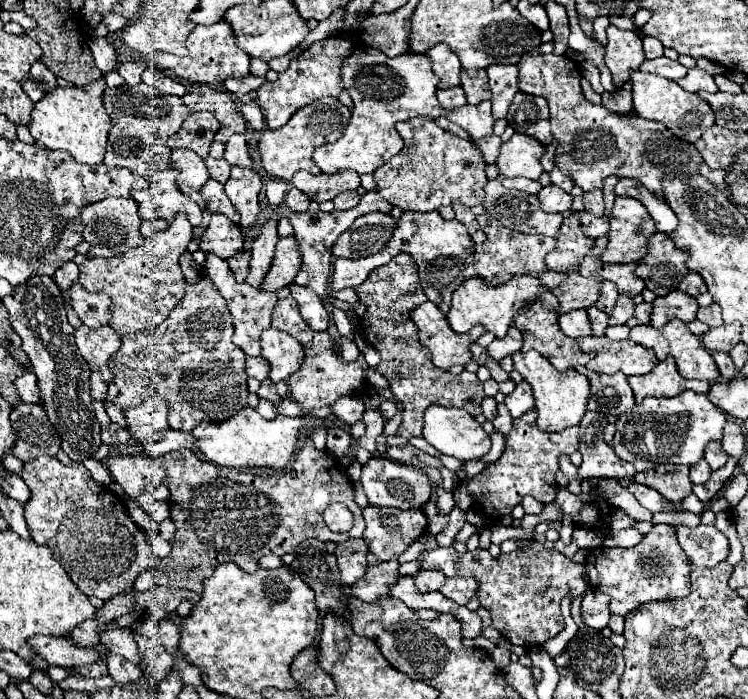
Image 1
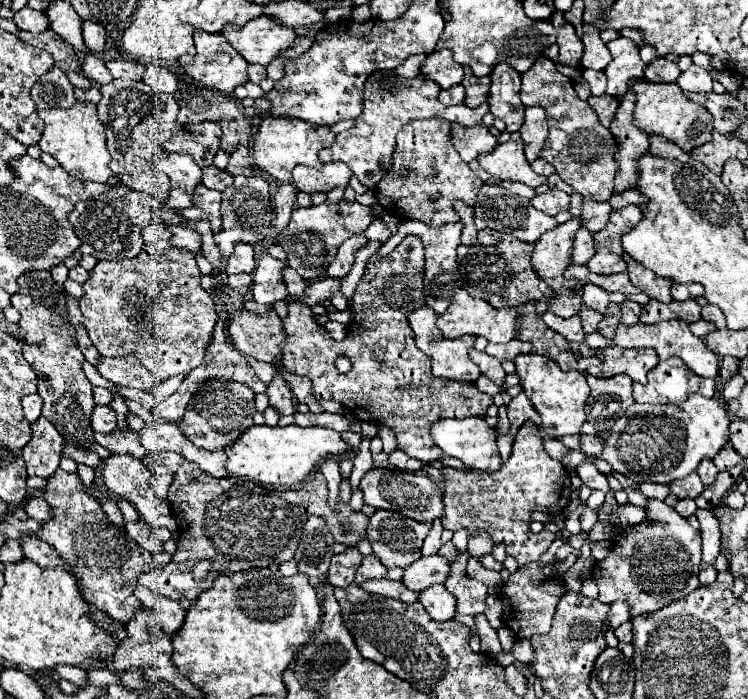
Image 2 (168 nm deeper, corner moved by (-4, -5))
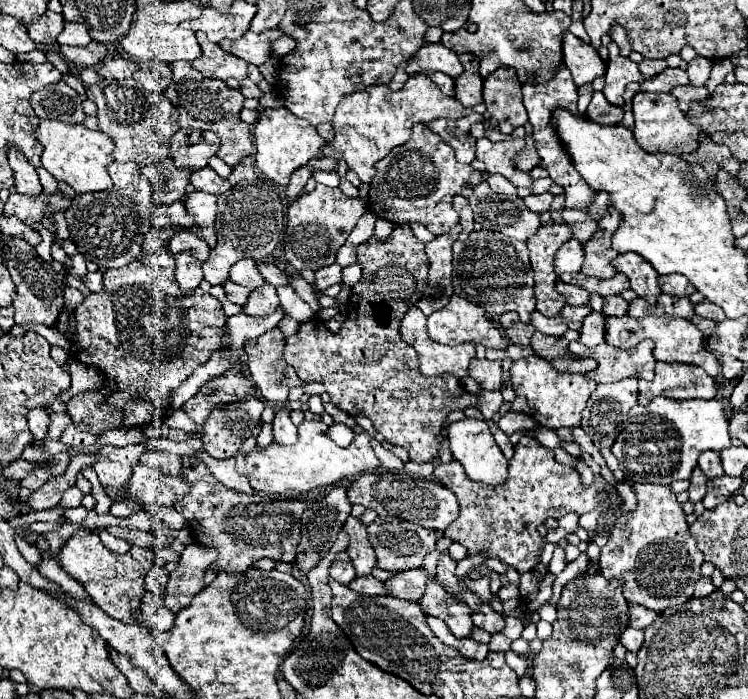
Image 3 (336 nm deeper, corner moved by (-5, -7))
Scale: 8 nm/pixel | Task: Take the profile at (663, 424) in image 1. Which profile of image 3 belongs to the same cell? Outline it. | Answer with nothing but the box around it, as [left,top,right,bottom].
[611,396,729,486]

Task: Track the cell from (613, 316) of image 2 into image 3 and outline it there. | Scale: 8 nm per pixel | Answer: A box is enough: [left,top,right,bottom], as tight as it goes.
[579,312,607,346]

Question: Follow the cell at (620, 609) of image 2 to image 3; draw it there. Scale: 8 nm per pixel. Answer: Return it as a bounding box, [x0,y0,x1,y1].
[629,606,657,628]

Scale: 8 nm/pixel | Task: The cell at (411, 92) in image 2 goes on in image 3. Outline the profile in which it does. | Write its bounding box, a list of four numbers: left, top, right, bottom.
[323,74,485,184]

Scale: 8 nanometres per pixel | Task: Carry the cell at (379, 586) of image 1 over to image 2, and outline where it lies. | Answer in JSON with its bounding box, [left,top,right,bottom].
[356,554,388,586]

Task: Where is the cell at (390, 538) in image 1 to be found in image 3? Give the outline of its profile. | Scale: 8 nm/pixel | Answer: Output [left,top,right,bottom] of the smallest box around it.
[367,516,437,572]

